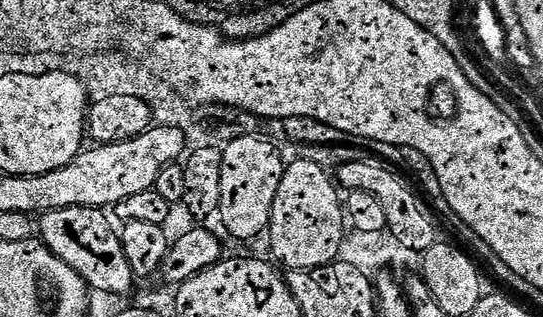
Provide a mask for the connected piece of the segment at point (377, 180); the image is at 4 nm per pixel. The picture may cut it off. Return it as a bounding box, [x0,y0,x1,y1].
[335,161,439,253]

